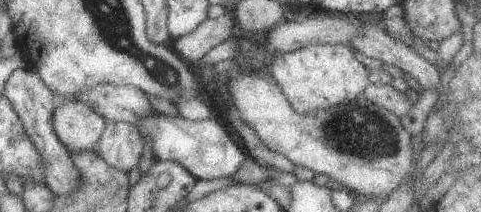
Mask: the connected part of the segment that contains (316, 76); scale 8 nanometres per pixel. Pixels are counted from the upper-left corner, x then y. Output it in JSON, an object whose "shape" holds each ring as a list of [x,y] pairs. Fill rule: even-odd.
{"shape":[[[314,43],[295,51],[276,51],[272,57],[270,76],[289,105],[298,114],[310,113],[312,109],[328,109],[346,101],[352,101],[368,85],[363,67],[354,58],[347,44]]]}

